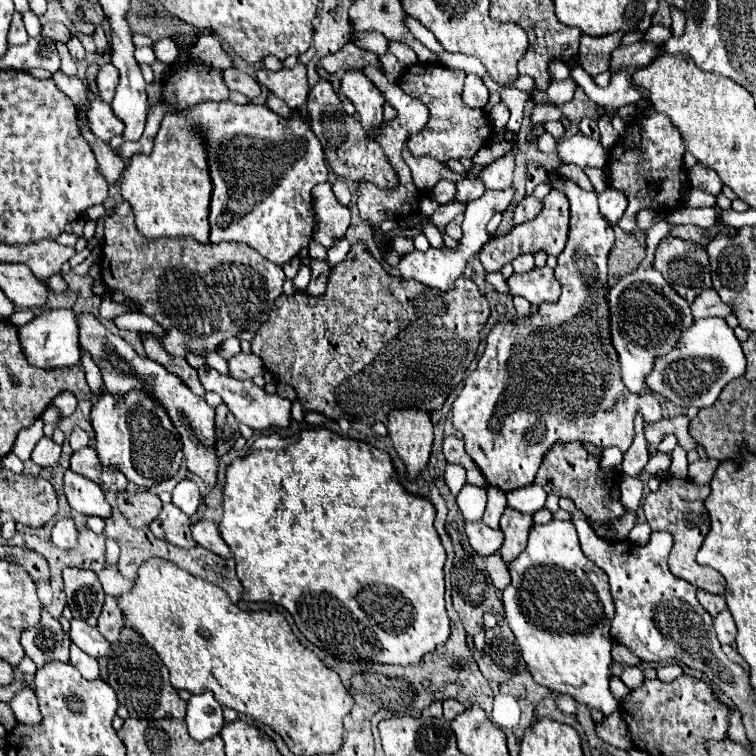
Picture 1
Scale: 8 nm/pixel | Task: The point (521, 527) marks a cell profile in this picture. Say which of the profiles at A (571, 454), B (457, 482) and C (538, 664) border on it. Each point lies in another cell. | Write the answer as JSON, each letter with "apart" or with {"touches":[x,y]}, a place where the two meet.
{"A":"apart","B":"apart","C":{"touches":[525,546]}}

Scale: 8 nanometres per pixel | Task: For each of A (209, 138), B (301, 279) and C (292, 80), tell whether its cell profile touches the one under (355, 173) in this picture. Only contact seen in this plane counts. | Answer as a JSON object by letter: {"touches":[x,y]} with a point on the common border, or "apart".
{"A":{"touches":[318,140]},"B":"apart","C":{"touches":[307,94]}}

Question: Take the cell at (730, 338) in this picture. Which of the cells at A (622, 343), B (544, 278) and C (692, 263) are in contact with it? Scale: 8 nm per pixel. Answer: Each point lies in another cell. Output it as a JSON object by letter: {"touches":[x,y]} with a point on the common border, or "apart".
{"A":{"touches":[669,352]},"B":"apart","C":"apart"}

